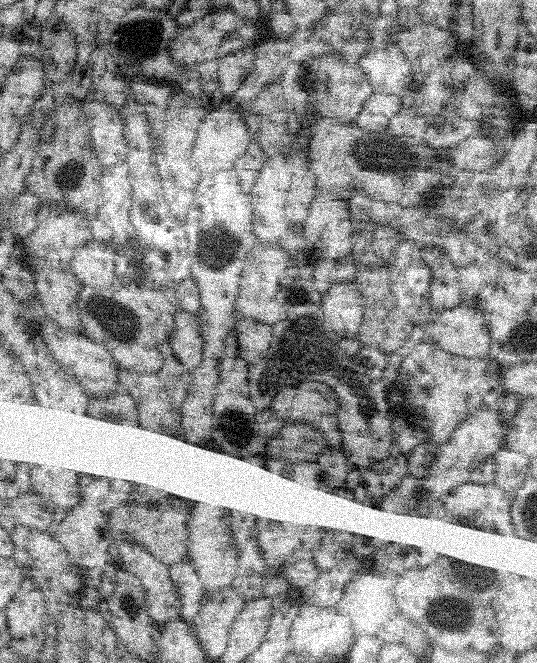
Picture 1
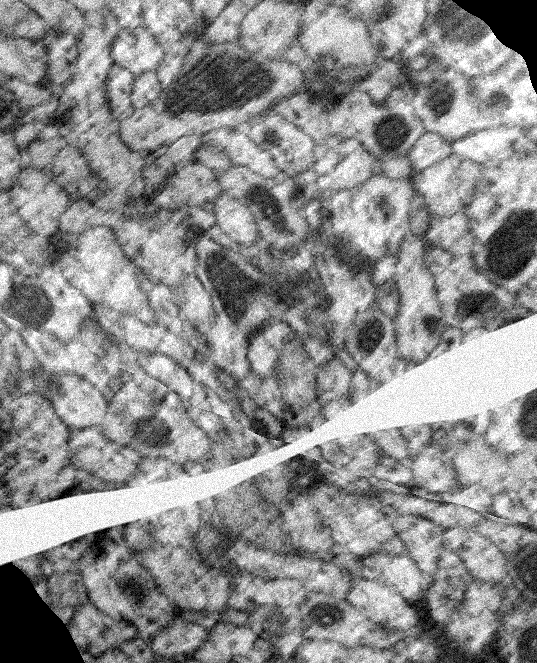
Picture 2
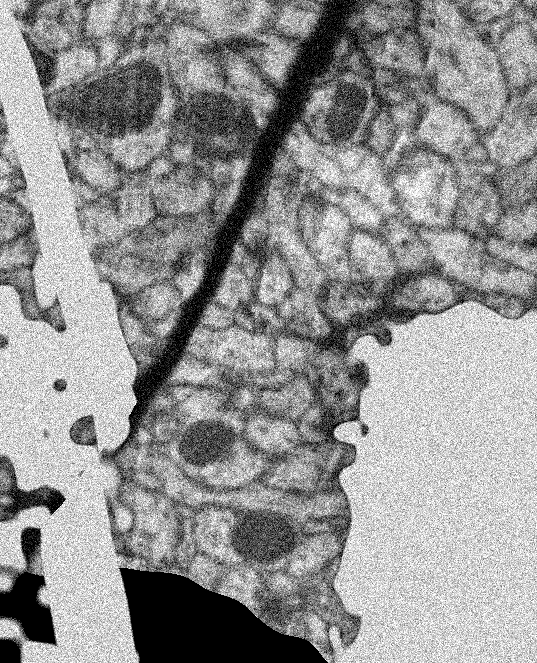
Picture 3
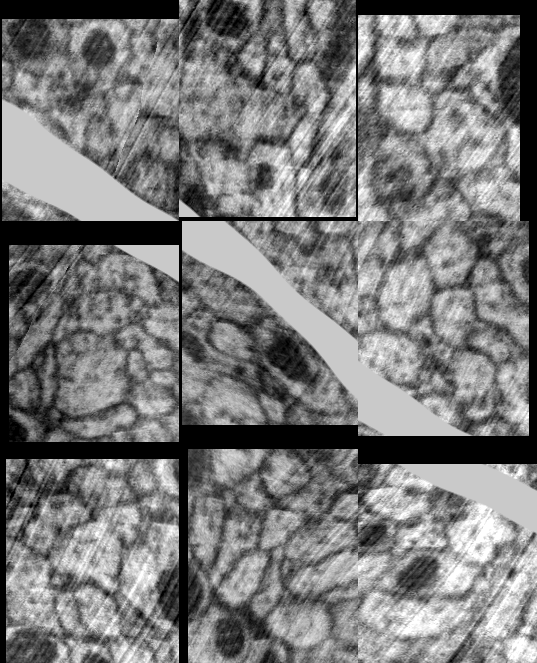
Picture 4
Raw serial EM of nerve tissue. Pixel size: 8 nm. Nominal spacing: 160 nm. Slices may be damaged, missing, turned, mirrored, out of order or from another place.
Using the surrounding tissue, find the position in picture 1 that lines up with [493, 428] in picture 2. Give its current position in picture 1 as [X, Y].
[414, 586]

